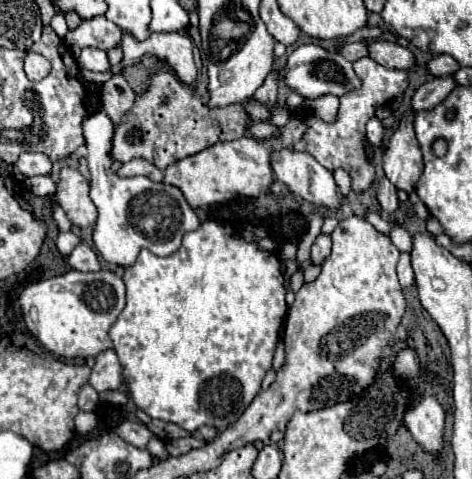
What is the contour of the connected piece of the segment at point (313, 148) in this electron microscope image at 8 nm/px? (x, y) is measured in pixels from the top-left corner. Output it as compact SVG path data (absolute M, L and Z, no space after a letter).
M362 57L362 59L354 61L354 71L362 79L362 89L354 91L354 93L348 93L340 99L338 121L336 123L324 123L322 119L302 111L300 115L306 121L308 131L294 145L294 149L310 153L328 171L334 171L338 167L346 169L352 177L352 189L356 193L360 193L360 191L368 189L370 183L374 181L374 167L366 161L366 153L364 153L364 143L366 143L364 127L366 127L368 119L374 117L374 109L378 105L388 105L392 99L396 99L398 95L404 93L404 89L408 87L408 75L406 75L406 71L400 71L400 69L388 69L388 67L376 63L370 57Z

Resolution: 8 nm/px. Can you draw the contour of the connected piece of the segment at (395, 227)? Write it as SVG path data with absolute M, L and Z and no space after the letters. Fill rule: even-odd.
M398 221L390 223L390 239L400 251L410 251L412 249L412 237Z

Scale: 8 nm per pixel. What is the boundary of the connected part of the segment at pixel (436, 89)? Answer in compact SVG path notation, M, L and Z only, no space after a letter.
M436 77L422 87L412 97L412 109L422 111L422 109L434 109L438 103L446 99L446 95L456 87L454 77Z

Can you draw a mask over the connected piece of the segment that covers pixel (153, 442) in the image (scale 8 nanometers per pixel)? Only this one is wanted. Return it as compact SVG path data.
M152 437L152 439L150 439L150 443L148 443L148 451L150 451L154 457L162 459L162 461L166 461L166 459L170 457L170 455L168 455L168 451L166 451L164 441L160 441L158 437Z

